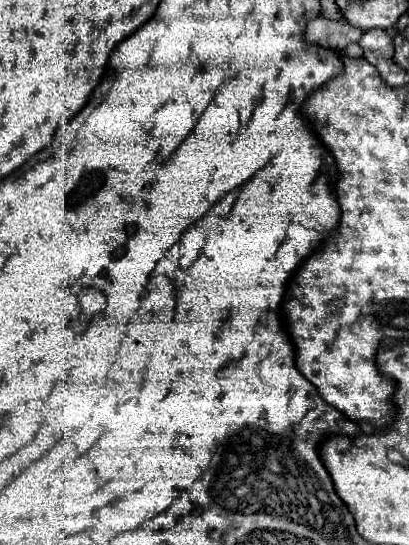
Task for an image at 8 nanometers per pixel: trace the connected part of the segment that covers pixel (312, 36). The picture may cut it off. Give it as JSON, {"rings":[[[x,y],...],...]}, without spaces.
{"rings":[[[323,17],[307,21],[303,39],[311,45],[319,45],[323,49],[335,49],[335,51],[343,51],[347,45],[357,43],[361,37],[361,29],[355,29],[353,25],[343,23],[335,23],[335,21],[327,21]]]}

